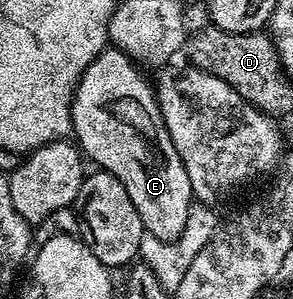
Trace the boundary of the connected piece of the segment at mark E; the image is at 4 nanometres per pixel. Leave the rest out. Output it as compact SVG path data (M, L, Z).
M105 48L103 53L96 56L94 63L86 67L76 94L72 97L72 133L81 154L91 164L92 161L96 164L93 166L114 175L114 179L118 179L122 187L126 187L126 195L130 195L130 200L134 202L138 219L142 219L144 224L144 231L160 240L174 241L186 227L194 198L190 179L186 179L186 167L182 167L182 159L178 159L178 151L174 151L170 131L166 131L153 82L147 81L144 73L145 70L120 49Z

